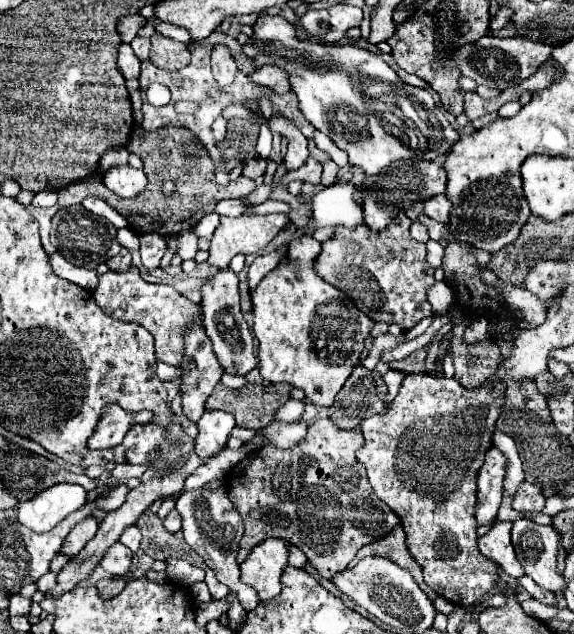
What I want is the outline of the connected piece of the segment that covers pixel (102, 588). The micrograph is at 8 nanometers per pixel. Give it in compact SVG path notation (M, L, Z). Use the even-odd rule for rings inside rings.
M116 577L116 579L104 579L104 581L98 581L98 583L96 583L96 589L98 589L98 593L100 593L102 599L116 597L124 587L126 587L126 581L124 581L122 577Z

